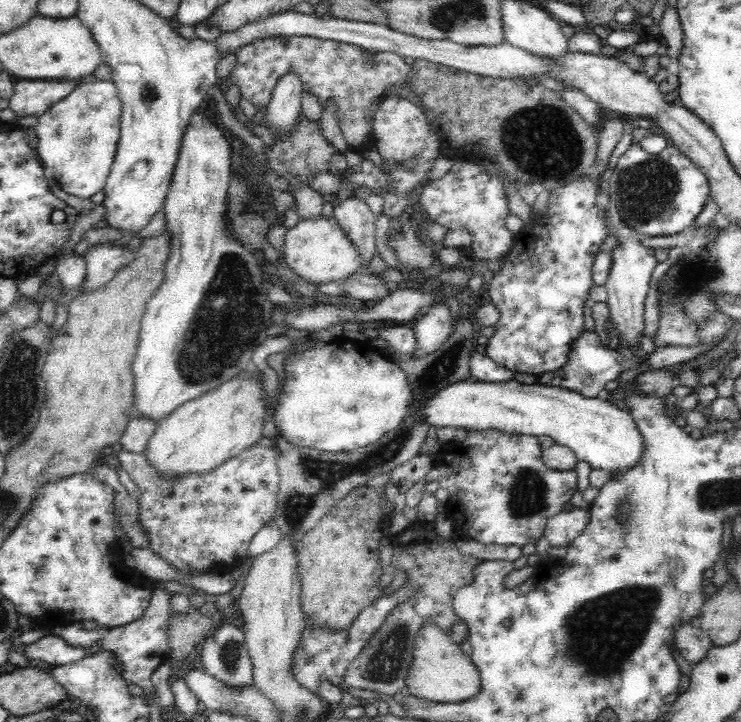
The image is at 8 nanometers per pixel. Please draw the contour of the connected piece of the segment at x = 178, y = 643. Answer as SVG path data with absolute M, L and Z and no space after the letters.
M198 610L186 616L171 614L171 650L168 658L177 662L185 659L194 646L201 645L215 628L212 618L208 619L199 615Z

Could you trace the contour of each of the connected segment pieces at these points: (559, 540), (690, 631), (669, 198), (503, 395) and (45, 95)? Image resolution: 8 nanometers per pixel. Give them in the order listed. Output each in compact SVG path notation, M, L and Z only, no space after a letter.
M585 506L559 512L548 520L543 536L551 547L568 546L588 526L589 520L590 513Z
M683 625L676 634L675 647L686 662L692 665L702 662L713 648L711 639L699 631L697 625Z
M647 126L633 130L632 145L620 157L616 169L610 174L609 194L611 203L616 208L623 222L641 236L671 236L693 226L696 216L704 203L709 202L709 184L707 178L690 159L678 151L672 139L666 136L668 147L660 154L648 154L642 149L642 139L649 137L652 132Z
M513 378L500 382L471 379L455 382L428 395L417 412L417 419L427 426L428 432L454 428L474 432L495 430L518 437L549 436L553 444L572 450L577 462L588 462L594 470L607 470L611 475L632 470L644 456L644 437L630 412L599 397L584 398L577 392L550 385L520 383Z
M92 75L80 79L78 82L72 79L22 79L15 86L15 94L10 100L9 108L14 111L17 119L26 116L38 118L50 106L74 92L78 86L94 81Z

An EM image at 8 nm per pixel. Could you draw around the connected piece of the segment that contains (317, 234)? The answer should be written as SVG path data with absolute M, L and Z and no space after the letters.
M324 216L315 221L300 220L295 228L288 231L281 256L283 262L296 276L300 276L306 284L318 287L320 284L348 278L359 270L358 253L342 234L342 230L336 225L336 220Z

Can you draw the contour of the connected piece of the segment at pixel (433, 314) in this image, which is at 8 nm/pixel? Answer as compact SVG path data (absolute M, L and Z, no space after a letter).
M442 302L429 307L428 312L424 316L419 316L413 326L415 336L413 357L436 352L452 334L454 323L452 314Z

